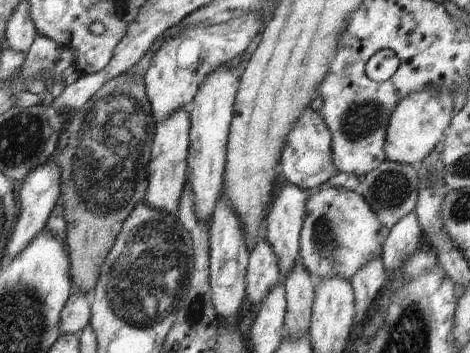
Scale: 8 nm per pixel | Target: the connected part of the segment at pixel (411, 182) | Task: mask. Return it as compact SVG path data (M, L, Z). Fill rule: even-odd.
M385 161L376 170L366 174L355 192L361 195L370 209L381 220L388 230L403 217L415 211L418 195L418 172L415 166L399 164L392 161Z

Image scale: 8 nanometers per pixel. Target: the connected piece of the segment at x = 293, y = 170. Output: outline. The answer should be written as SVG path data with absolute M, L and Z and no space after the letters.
M315 104L308 106L300 114L300 118L292 126L290 134L286 136L278 168L279 173L284 175L288 182L306 191L322 188L324 183L338 173L332 163L331 135Z

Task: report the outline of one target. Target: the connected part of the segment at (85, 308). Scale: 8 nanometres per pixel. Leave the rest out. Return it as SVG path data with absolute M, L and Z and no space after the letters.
M74 290L60 314L61 335L78 335L91 320L91 295Z

